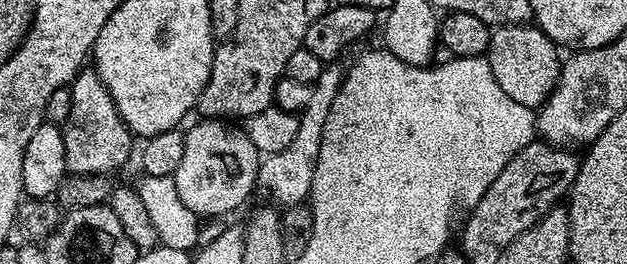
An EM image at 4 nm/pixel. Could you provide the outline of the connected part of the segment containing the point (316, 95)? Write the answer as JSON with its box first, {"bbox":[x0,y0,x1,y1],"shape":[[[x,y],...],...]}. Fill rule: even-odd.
{"bbox":[257,63,344,207],"shape":[[[335,63],[328,64],[321,75],[310,86],[311,98],[307,101],[303,113],[298,114],[297,135],[282,151],[268,153],[260,160],[257,189],[265,196],[272,197],[279,207],[304,204],[311,196],[311,184],[317,167],[317,155],[321,151],[321,135],[325,131],[325,119],[329,115],[329,107],[333,107],[333,99],[343,82],[344,70]]]}

